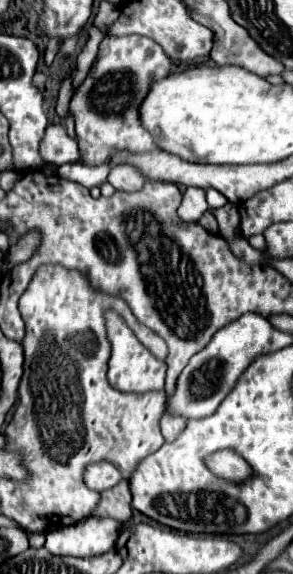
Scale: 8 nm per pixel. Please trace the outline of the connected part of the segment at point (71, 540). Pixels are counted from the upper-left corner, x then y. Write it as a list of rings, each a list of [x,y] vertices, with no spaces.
[[[88,516],[76,524],[50,530],[46,548],[58,556],[96,556],[116,544],[120,524],[108,518]]]

